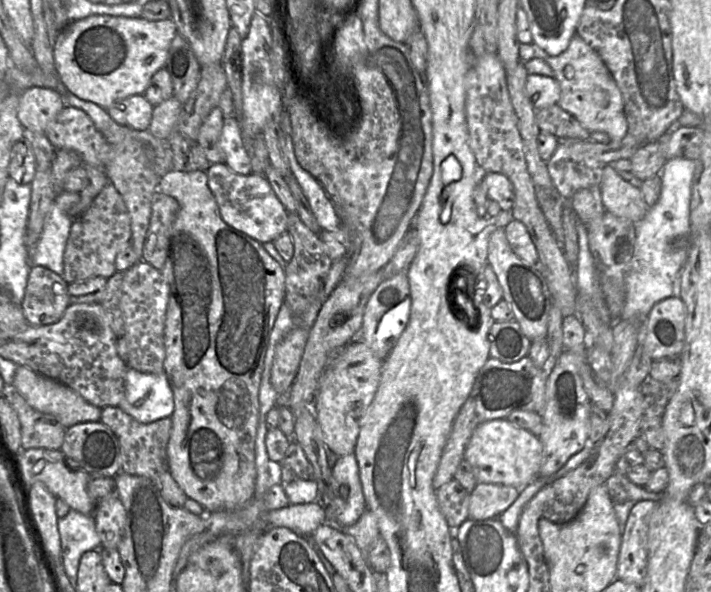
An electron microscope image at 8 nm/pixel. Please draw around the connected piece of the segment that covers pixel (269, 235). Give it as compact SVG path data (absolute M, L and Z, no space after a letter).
M226 163L211 164L206 172L208 186L215 196L221 217L228 225L260 243L272 242L287 231L289 213L262 173L241 175L232 171Z

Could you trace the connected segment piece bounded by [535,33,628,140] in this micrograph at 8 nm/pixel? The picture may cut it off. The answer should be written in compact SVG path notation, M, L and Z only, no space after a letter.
M574 34L565 51L550 56L535 46L535 55L553 70L560 85L558 105L574 116L590 132L608 134L611 140L621 140L628 133L621 91L599 54L578 34Z

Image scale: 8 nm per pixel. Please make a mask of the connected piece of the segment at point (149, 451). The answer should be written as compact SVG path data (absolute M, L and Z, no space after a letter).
M106 406L102 409L100 421L114 432L119 441L121 471L151 479L169 505L182 507L188 497L168 470L167 446L172 428L171 417L161 418L151 423L140 423L118 406Z

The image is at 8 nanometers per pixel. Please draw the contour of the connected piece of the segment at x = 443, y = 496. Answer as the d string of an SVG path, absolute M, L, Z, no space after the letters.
M455 479L436 489L439 508L452 530L468 519L470 493Z

